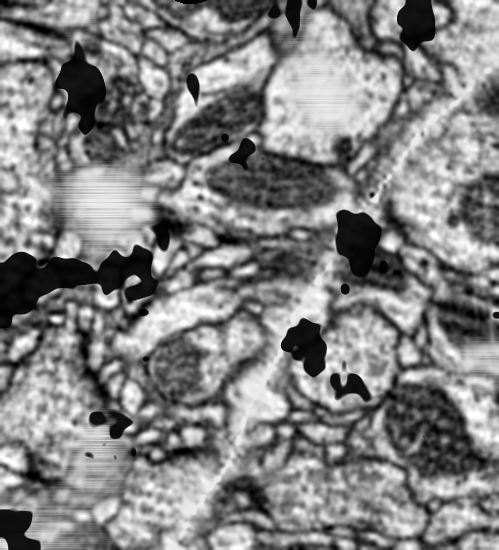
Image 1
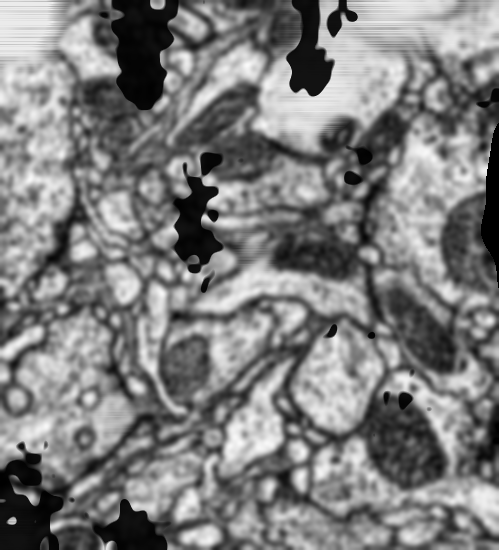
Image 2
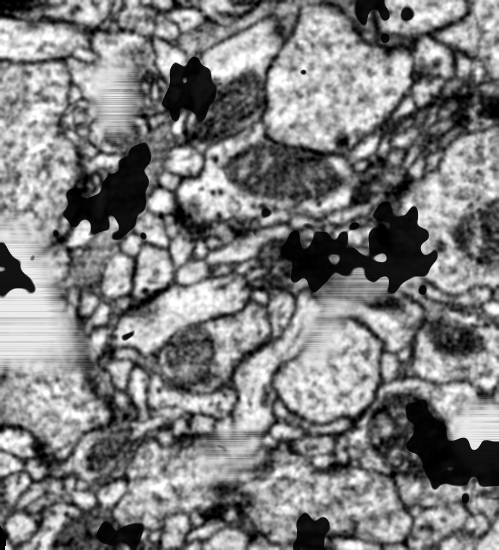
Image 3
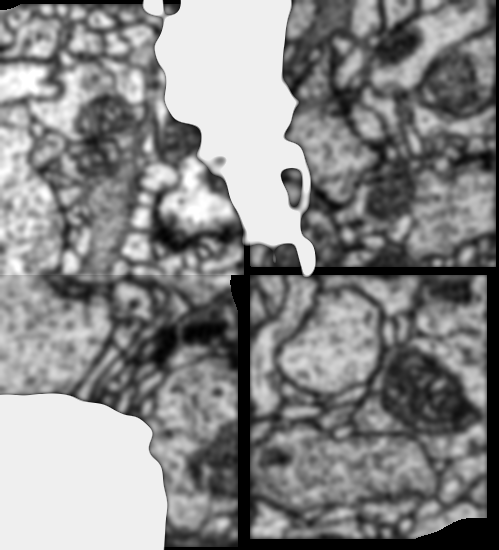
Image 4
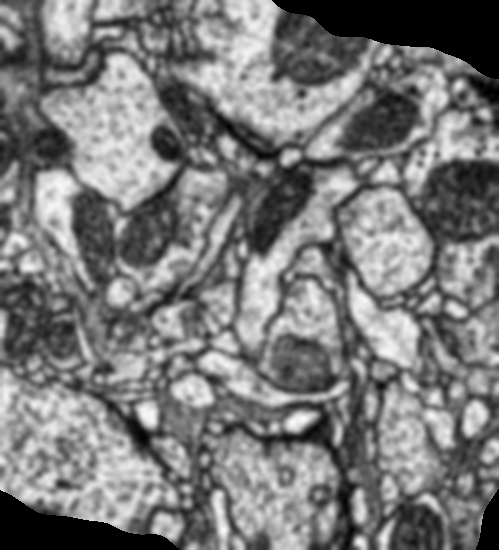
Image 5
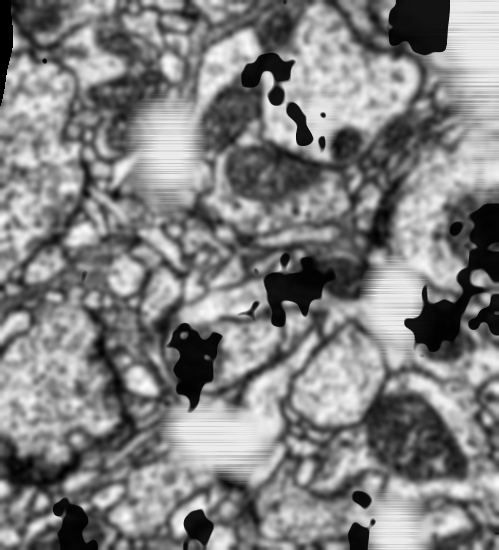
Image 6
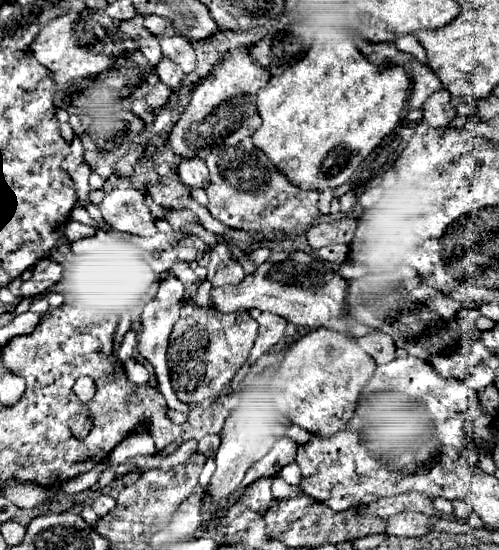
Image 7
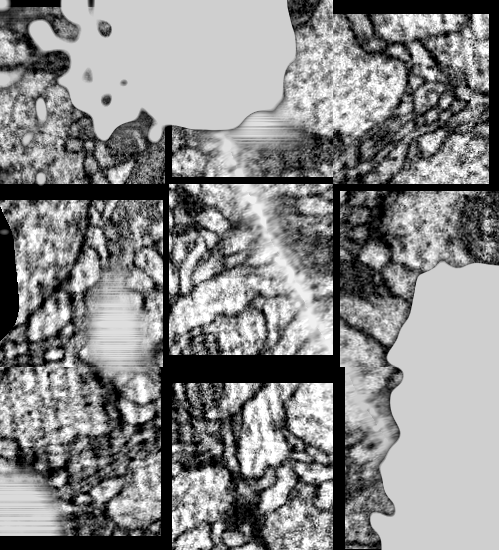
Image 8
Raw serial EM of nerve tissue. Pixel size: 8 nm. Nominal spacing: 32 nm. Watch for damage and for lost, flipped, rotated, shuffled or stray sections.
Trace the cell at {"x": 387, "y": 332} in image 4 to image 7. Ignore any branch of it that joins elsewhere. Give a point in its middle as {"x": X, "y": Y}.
{"x": 379, "y": 344}

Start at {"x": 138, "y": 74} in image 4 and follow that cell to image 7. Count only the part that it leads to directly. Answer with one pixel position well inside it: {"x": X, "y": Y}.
{"x": 170, "y": 74}

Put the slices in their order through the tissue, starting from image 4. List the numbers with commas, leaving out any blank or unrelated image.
4, 3, 1, 8, 6, 5, 2, 7

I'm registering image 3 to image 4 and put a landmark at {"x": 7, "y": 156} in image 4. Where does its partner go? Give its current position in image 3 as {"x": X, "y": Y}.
{"x": 38, "y": 112}

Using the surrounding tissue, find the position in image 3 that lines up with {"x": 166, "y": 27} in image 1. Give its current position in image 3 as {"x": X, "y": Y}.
{"x": 181, "y": 10}

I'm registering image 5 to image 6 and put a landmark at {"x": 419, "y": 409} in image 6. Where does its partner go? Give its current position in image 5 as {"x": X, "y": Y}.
{"x": 448, "y": 177}

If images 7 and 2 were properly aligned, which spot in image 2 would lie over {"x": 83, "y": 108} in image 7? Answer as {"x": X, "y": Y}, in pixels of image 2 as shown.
{"x": 94, "y": 107}

